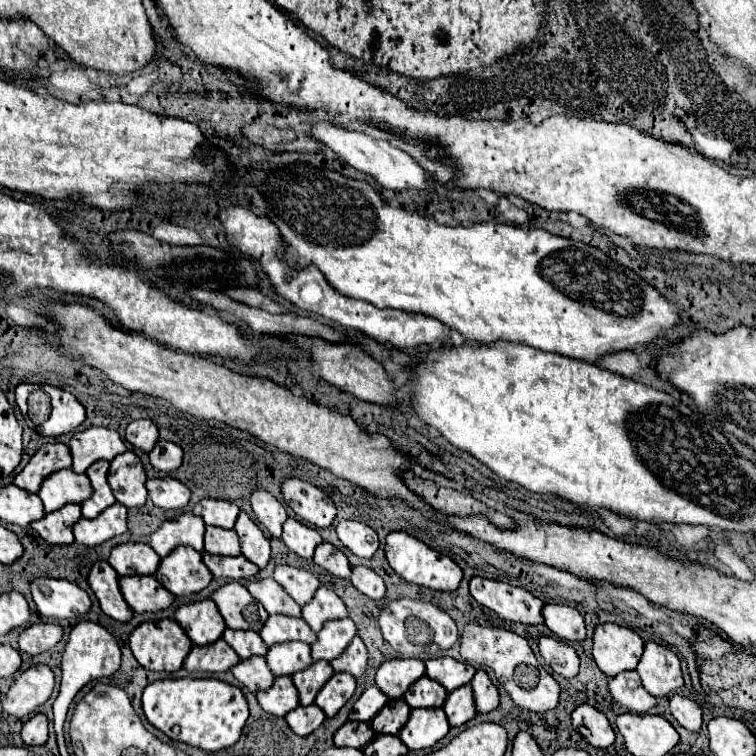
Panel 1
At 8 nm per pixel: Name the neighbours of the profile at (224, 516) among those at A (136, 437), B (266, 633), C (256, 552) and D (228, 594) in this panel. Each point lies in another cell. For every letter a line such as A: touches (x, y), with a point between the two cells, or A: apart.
A: apart
B: apart
C: touches (236, 519)
D: apart

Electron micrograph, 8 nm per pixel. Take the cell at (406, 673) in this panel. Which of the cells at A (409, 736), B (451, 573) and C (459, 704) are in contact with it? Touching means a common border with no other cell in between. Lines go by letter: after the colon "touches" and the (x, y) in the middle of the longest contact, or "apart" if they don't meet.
A: apart
B: apart
C: apart

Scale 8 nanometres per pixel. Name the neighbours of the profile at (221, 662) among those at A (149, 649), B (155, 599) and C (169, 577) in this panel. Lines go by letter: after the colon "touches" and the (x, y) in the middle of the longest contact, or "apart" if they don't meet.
A: touches (187, 655)
B: apart
C: apart

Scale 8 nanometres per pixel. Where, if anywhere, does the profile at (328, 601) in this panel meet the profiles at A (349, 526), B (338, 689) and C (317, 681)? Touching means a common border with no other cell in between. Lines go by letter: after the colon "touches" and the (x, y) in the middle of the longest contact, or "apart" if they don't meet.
A: apart
B: apart
C: apart

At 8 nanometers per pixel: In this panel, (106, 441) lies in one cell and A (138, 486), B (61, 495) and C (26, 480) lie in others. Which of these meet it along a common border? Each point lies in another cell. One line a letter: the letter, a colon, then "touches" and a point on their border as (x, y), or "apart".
A: touches (118, 455)
B: touches (75, 471)
C: touches (70, 455)

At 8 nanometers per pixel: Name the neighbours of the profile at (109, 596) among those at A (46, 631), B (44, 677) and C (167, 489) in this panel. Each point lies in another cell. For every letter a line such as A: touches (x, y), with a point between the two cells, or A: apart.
A: apart
B: apart
C: apart

